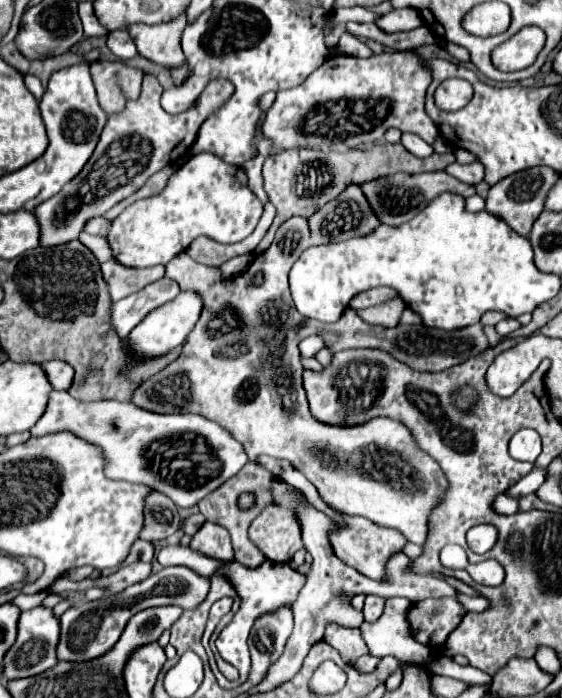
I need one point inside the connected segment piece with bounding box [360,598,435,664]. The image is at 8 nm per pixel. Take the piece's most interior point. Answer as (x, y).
(389, 636)

